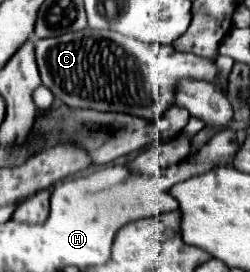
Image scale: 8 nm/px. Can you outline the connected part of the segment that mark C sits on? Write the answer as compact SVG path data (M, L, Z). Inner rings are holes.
M88 27L60 37L34 39L34 51L42 83L68 107L128 113L156 121L170 105L174 105L180 79L214 81L228 93L228 79L218 73L212 59L178 53L170 45L146 45L114 31L96 31ZM150 105L152 111L148 111Z

